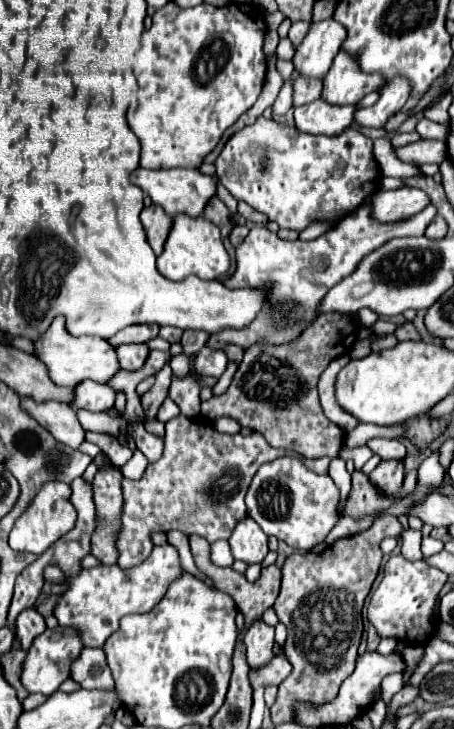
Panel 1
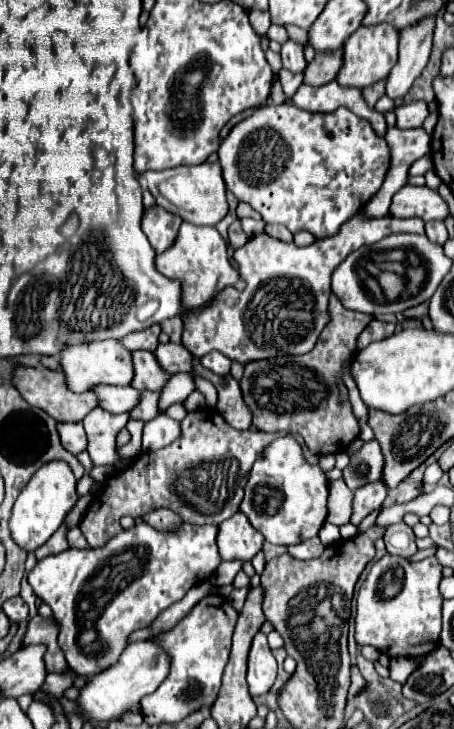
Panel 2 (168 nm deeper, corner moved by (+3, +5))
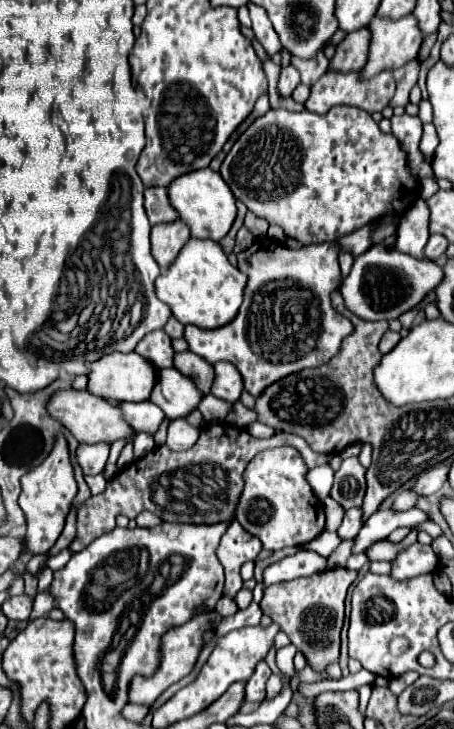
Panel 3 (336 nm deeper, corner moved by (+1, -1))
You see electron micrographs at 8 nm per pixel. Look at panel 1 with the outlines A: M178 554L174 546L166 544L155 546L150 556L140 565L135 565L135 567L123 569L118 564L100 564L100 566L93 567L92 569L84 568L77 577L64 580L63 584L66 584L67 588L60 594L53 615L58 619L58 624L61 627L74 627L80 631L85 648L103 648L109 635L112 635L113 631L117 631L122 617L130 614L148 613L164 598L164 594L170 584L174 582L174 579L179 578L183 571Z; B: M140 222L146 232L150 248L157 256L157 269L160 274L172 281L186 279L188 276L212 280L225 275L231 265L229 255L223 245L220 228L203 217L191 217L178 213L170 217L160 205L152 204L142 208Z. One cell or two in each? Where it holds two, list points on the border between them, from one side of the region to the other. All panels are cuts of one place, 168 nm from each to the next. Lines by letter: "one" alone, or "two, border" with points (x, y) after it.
A: one
B: two, border (173, 218), (167, 237), (159, 256)

